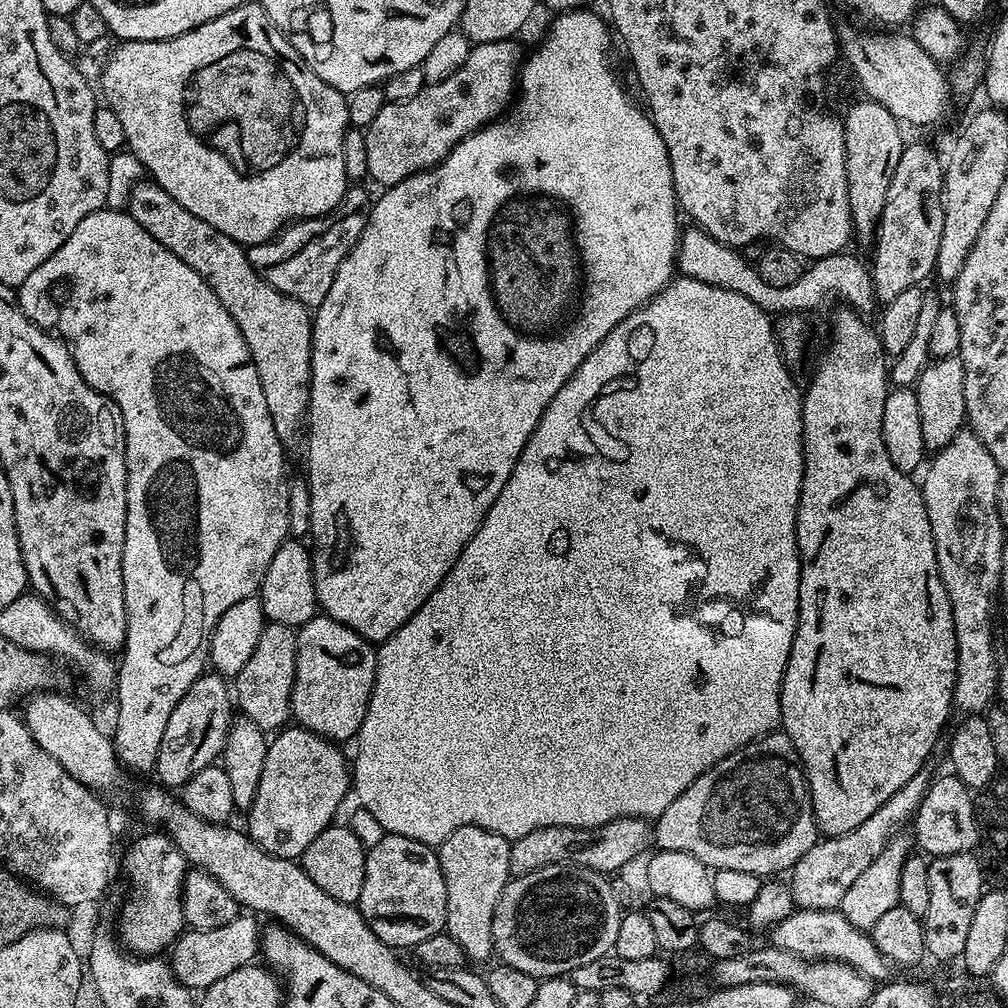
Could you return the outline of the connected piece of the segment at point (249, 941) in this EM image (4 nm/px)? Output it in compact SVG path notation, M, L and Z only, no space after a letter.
M238 914L225 926L189 929L181 933L170 952L172 972L180 984L186 985L190 990L203 990L219 978L224 978L234 970L251 963L259 953L260 925L258 926L255 920L257 919L253 915Z

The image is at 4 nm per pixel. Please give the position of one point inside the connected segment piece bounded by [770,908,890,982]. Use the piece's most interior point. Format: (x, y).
(812, 934)

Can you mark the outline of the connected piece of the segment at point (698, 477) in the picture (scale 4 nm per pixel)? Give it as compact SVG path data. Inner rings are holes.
M680 276L680 277L679 277L679 278L676 278L676 279L673 279L673 280L672 280L672 281L671 281L671 282L670 282L670 283L669 283L669 284L668 284L668 285L666 285L666 287L665 287L665 288L663 288L663 289L662 289L662 290L661 290L661 292L659 292L659 294L658 294L658 295L657 295L657 296L653 296L653 297L652 297L652 299L651 299L651 300L649 300L649 301L648 301L648 303L647 303L647 304L645 304L645 305L644 305L644 307L642 307L642 308L639 308L639 310L637 310L637 312L632 312L632 313L630 313L630 314L629 314L629 315L628 315L628 316L627 316L627 317L626 317L626 318L622 318L622 322L618 322L618 326L614 326L614 330L610 330L610 334L606 334L606 338L605 338L605 339L604 339L604 341L603 341L603 342L602 342L602 343L601 343L601 344L600 344L600 345L598 345L598 346L597 346L597 347L596 347L596 349L594 349L594 350L593 350L593 352L591 352L591 353L590 353L590 355L589 355L589 356L587 356L587 358L585 358L585 360L584 360L584 361L583 361L583 362L582 362L582 366L578 366L578 367L577 367L577 368L576 368L576 373L574 373L574 375L572 375L572 376L571 376L571 378L569 378L569 379L568 379L568 380L567 380L567 381L566 381L566 382L565 382L565 383L564 383L564 385L563 385L563 386L562 386L562 390L558 390L558 394L554 394L554 398L553 398L553 399L552 399L552 401L551 401L551 402L550 402L550 406L546 406L546 410L545 410L545 411L544 411L544 413L543 413L543 414L542 414L542 418L541 418L541 419L540 419L540 421L539 421L539 422L538 422L538 426L537 426L537 427L536 427L536 429L535 429L535 430L534 430L534 434L530 434L530 438L529 438L529 439L528 439L528 441L527 441L527 442L526 442L526 446L525 446L525 447L524 447L524 449L523 449L523 450L522 450L522 454L521 454L521 455L520 455L520 457L519 457L519 458L518 458L518 462L517 462L517 463L516 463L516 465L515 465L515 466L514 466L514 470L513 470L513 471L512 471L512 473L511 473L511 474L510 474L510 478L509 478L509 479L508 479L508 481L507 481L507 482L506 482L506 486L502 486L502 490L501 490L501 491L500 491L500 493L499 493L499 494L498 494L498 498L494 498L494 506L490 506L490 510L489 510L489 511L488 511L488 513L487 513L487 514L486 514L486 518L485 518L485 519L484 519L484 521L483 521L483 522L482 522L482 526L478 526L478 530L477 530L477 531L476 531L476 533L475 533L475 534L474 534L474 538L470 538L470 542L466 542L466 546L465 546L465 547L464 547L464 549L463 549L463 550L462 550L462 554L461 554L461 555L460 555L460 557L459 557L459 558L458 558L458 562L454 562L454 566L453 566L453 567L452 567L452 569L451 569L451 570L450 570L450 574L446 574L446 578L445 578L445 579L444 579L444 581L443 581L443 582L442 582L442 583L441 583L441 584L440 584L440 585L439 585L439 586L438 586L438 590L434 590L434 594L430 594L430 598L426 598L426 602L422 602L422 606L421 606L421 607L420 607L420 608L419 608L419 609L418 609L418 610L417 610L417 611L416 611L416 613L415 613L415 614L413 614L413 616L411 616L411 617L410 617L410 618L409 618L409 619L408 619L408 620L407 620L407 622L406 622L406 623L404 623L404 625L403 625L403 626L401 626L401 628L400 628L400 629L398 629L398 630L397 630L397 631L396 631L396 632L395 632L395 633L394 633L394 634L390 634L390 638L389 638L389 639L388 639L388 640L386 640L386 641L383 641L383 643L381 643L381 644L380 644L380 645L379 645L379 647L377 647L377 648L376 648L376 677L375 677L375 678L374 678L374 686L373 686L373 687L372 687L372 697L371 697L371 698L370 698L370 702L369 702L369 703L368 703L368 712L367 712L367 713L366 713L366 714L365 714L365 716L364 716L364 721L363 721L363 722L362 722L362 726L361 726L361 727L360 727L360 731L359 731L359 732L357 732L357 733L356 733L356 735L355 735L355 737L354 737L354 745L355 745L355 744L356 744L356 760L355 760L355 756L354 756L354 763L353 763L353 764L352 764L352 765L351 765L351 768L350 768L350 784L351 784L351 787L352 787L352 788L353 788L353 789L354 789L354 796L357 796L357 798L358 798L358 799L360 799L360 804L361 804L361 806L362 806L362 807L364 807L364 808L365 808L365 810L366 810L366 811L368 811L368 812L369 812L369 814L370 814L370 815L372 815L372 816L373 816L373 818L374 818L374 819L376 819L376 820L377 820L377 822L378 822L378 823L380 823L380 824L381 824L381 826L382 826L382 827L384 827L384 829L383 829L383 831L384 831L384 832L385 832L385 833L388 833L388 834L391 834L391 835L393 835L393 836L405 836L405 837L406 837L406 838L414 838L414 839L415 839L415 840L417 840L417 841L418 841L418 842L422 842L422 843L423 843L423 844L426 844L426 845L429 845L429 846L439 846L439 845L440 845L440 844L441 844L441 842L442 842L442 841L444 841L444 839L446 839L446 838L447 838L447 837L448 837L448 836L449 836L449 835L450 835L450 834L454 834L454 830L458 830L458 829L459 829L459 828L461 828L461 827L462 827L462 826L478 826L478 827L479 827L479 828L485 828L485 829L486 829L486 830L490 830L490 831L491 831L491 832L493 832L493 833L494 833L494 834L498 834L498 835L499 835L499 836L504 836L504 837L506 837L506 839L507 839L507 840L509 840L509 842L511 842L511 841L514 841L514 840L517 840L517 839L518 839L518 838L522 838L522 834L530 834L530 830L542 830L542 829L543 829L543 828L545 828L545 827L546 827L546 826L574 826L574 827L575 827L575 828L597 828L597 827L598 827L598 826L602 826L602 825L603 825L603 824L609 824L609 823L610 823L610 822L614 822L614 821L615 821L615 820L621 820L621 819L622 819L622 818L626 818L626 817L627 817L627 816L639 816L639 817L641 817L641 818L655 818L655 817L658 817L658 816L660 816L660 815L661 815L661 814L662 814L662 810L666 810L666 806L670 806L670 802L674 802L674 798L678 798L678 794L682 794L682 793L683 793L683 792L684 792L684 791L685 791L685 790L687 790L687 789L688 789L688 787L689 787L689 786L691 786L691 785L692 785L692 784L693 784L693 782L694 782L694 781L695 781L695 780L697 780L697 779L698 779L698 778L699 778L699 776L701 776L701 775L702 775L702 774L706 774L706 770L710 770L710 769L711 769L711 768L713 768L713 767L714 767L714 765L716 765L716 764L717 764L717 763L718 763L718 762L722 762L722 761L723 761L723 760L724 760L724 759L725 759L725 758L727 758L727 756L729 756L729 755L730 755L730 754L734 754L734 753L735 753L735 752L736 752L736 751L738 751L738 749L739 749L739 748L741 748L741 747L742 747L742 746L746 746L746 745L747 745L747 744L748 744L748 743L749 743L749 742L750 742L750 741L751 741L751 740L756 740L756 739L757 739L757 738L758 738L758 737L759 737L759 736L766 736L766 735L768 735L768 733L769 733L769 732L775 732L775 731L777 731L777 729L779 729L779 728L780 728L780 727L781 727L781 722L780 722L780 687L781 687L781 686L782 686L782 682L783 682L783 681L784 681L784 671L785 671L785 670L786 670L786 666L787 666L787 665L788 665L788 655L789 655L789 654L790 654L790 650L791 650L791 649L792 649L792 643L793 643L793 642L794 642L794 638L795 638L795 637L796 637L796 623L797 623L797 622L798 622L798 618L799 618L799 617L800 617L800 551L799 551L799 550L798 550L798 546L797 546L797 545L796 545L796 511L797 511L797 510L798 510L798 502L799 502L799 501L800 501L800 487L801 487L801 486L802 486L802 474L803 474L803 473L804 473L804 431L803 431L803 430L802 430L802 406L803 406L803 405L804 405L804 402L803 402L803 399L802 399L802 388L801 388L801 385L799 385L799 384L796 384L796 383L795 383L795 382L794 382L794 378L793 378L793 377L792 377L792 376L791 376L791 375L790 375L790 373L788 373L788 368L787 368L787 366L786 366L786 365L784 365L784 359L783 359L783 358L782 358L782 354L781 354L781 353L780 353L780 347L779 347L779 346L778 346L778 342L777 342L777 341L776 341L776 329L775 329L775 327L774 327L774 320L773 320L773 317L772 317L772 316L771 316L771 315L769 315L769 313L767 313L767 312L764 312L764 311L762 311L762 309L761 309L761 308L759 308L759 307L758 307L758 306L754 306L754 302L750 302L750 298L742 298L742 294L738 294L738 293L737 293L737 292L735 292L735 291L734 291L734 290L726 290L726 289L725 289L725 288L719 288L719 287L718 287L718 286L710 286L710 285L709 285L709 284L707 284L707 283L706 283L706 282L700 282L700 281L698 281L698 280L695 280L695 279L694 279L694 278L690 278L690 277L689 277L689 276Z

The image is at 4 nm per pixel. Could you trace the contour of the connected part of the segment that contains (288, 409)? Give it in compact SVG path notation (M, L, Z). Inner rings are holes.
M145 178L137 182L134 190L131 191L126 210L134 218L134 222L138 222L138 226L142 226L146 234L150 234L150 238L162 242L162 246L166 246L170 254L182 258L182 262L186 262L190 270L200 275L206 282L206 286L210 286L210 290L218 294L218 302L222 302L222 306L230 310L230 318L238 322L238 330L242 330L242 338L246 338L246 346L250 350L252 361L262 382L266 410L270 410L270 418L274 422L274 430L281 444L288 450L298 447L299 444L301 447L306 436L308 399L312 389L310 381L312 378L313 313L302 302L282 294L274 286L270 286L270 282L266 282L259 276L254 266L250 266L245 245L234 242L229 236L222 234L222 230L214 230L214 226L202 222L202 218L194 218L194 214L190 214L186 206L174 202L174 198L170 198L170 194L166 194L166 190L162 190L162 186L158 186L151 179Z

